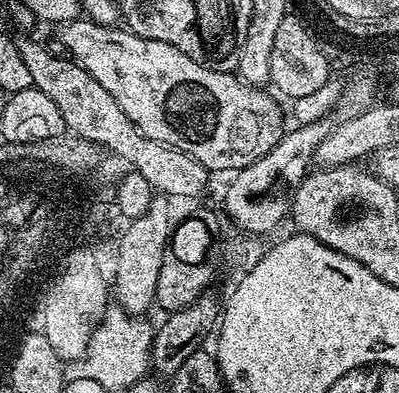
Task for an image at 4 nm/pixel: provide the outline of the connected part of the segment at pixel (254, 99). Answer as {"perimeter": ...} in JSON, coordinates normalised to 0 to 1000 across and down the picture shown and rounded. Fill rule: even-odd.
{"perimeter":[[[213,43],[153,61],[140,97],[160,115],[175,150],[271,226],[291,265],[368,354],[401,359],[491,399],[529,440],[604,435],[677,387],[714,344],[712,288],[684,239],[677,244],[659,224],[607,209],[584,183],[526,178],[419,107],[356,97],[303,66],[238,59]]]}

